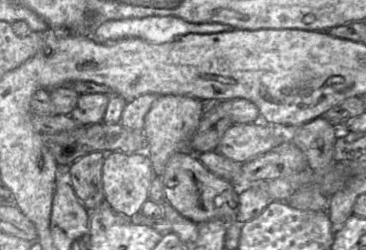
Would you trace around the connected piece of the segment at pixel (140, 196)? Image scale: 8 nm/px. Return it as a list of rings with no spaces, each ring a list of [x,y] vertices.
[[[110,152],[105,156],[102,170],[105,200],[121,215],[134,216],[149,199],[149,188],[154,176],[152,162],[147,154]]]

